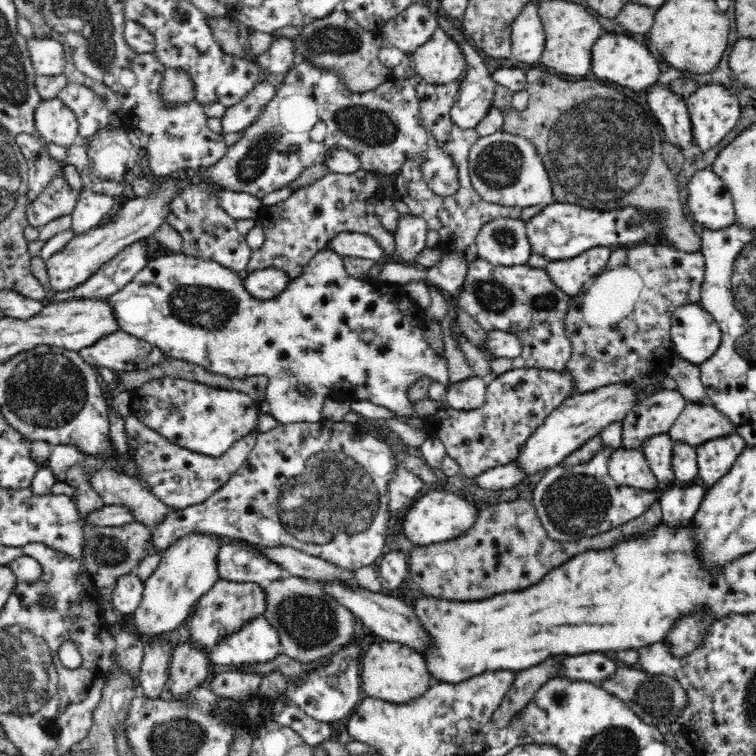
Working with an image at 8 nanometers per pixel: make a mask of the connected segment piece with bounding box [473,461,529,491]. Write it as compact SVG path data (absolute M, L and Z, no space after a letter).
M512 461L504 466L484 471L473 480L478 482L478 486L488 490L510 490L512 487L517 488L525 480L528 481L528 475L519 467L517 461Z

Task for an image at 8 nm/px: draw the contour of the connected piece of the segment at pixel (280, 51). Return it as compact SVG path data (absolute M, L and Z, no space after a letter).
M273 36L268 49L257 55L257 62L269 73L288 73L296 62L294 42L288 37Z

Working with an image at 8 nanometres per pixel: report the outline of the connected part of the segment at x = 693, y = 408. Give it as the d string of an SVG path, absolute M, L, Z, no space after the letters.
M691 401L685 405L668 432L672 440L695 447L734 433L736 433L734 423L709 402L692 403Z

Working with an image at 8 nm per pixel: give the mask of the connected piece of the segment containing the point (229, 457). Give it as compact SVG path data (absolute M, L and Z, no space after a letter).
M135 414L130 415L125 421L125 430L129 455L134 461L138 480L148 488L152 495L174 511L183 511L185 508L200 504L220 490L222 485L230 480L230 477L246 461L259 435L258 432L252 431L244 438L236 440L220 456L208 456L171 443L155 430L142 425Z

